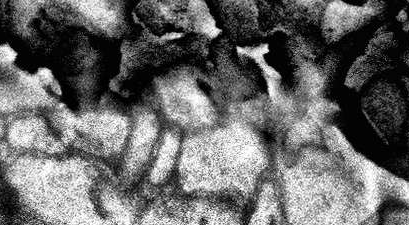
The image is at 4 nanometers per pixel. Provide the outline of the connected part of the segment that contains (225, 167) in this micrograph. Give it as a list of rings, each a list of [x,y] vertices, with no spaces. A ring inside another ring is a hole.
[[[245,112],[242,116],[230,115],[215,127],[198,129],[184,137],[175,188],[185,198],[228,198],[230,201],[252,200],[261,181],[271,168],[269,136],[265,133],[265,120]]]

